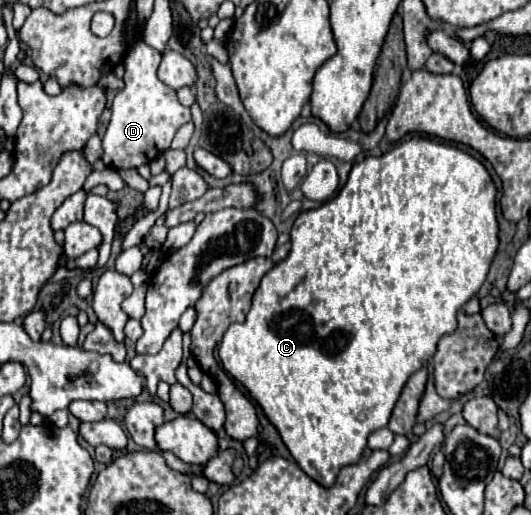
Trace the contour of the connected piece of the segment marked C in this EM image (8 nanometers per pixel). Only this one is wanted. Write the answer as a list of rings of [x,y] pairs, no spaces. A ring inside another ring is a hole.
[[[411,137],[379,157],[365,157],[361,163],[353,165],[347,183],[335,197],[331,197],[317,209],[303,211],[295,219],[293,229],[291,229],[289,257],[283,259],[281,263],[277,263],[263,277],[263,281],[253,297],[253,307],[247,313],[245,323],[231,325],[227,329],[227,333],[223,335],[223,341],[219,345],[219,359],[221,359],[223,369],[233,379],[237,379],[239,383],[243,383],[249,389],[249,393],[263,407],[269,421],[277,427],[277,431],[279,431],[283,443],[287,445],[287,449],[291,451],[293,459],[321,487],[331,487],[335,483],[341,467],[353,465],[361,459],[363,449],[367,447],[367,437],[373,431],[387,425],[393,405],[395,405],[395,399],[399,399],[399,391],[403,389],[403,383],[409,379],[411,373],[419,371],[419,367],[423,367],[433,357],[433,353],[437,351],[437,341],[443,335],[453,333],[457,329],[457,311],[473,295],[477,295],[477,291],[485,283],[489,265],[491,265],[493,255],[499,247],[499,237],[497,237],[499,223],[497,223],[497,215],[495,215],[495,199],[497,199],[497,187],[495,187],[489,171],[485,169],[485,165],[453,145],[437,143],[437,141],[423,139],[423,137]],[[289,293],[293,293],[293,297],[287,303]],[[315,305],[317,307],[321,305],[327,311],[325,317],[317,319],[317,325],[311,323]]]

